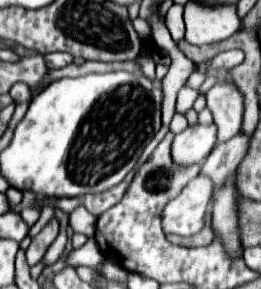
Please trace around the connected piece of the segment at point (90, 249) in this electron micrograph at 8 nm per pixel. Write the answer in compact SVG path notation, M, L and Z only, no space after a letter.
M89 239L81 249L75 249L75 251L69 255L67 263L69 263L69 267L87 265L87 267L91 267L91 269L97 269L97 265L101 263L101 259L103 259L103 253L97 249L95 239Z

